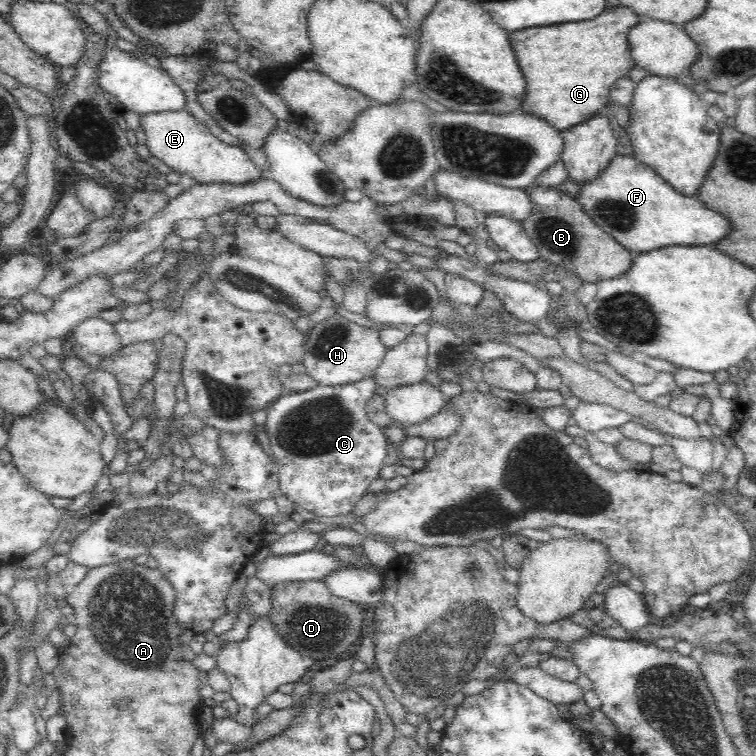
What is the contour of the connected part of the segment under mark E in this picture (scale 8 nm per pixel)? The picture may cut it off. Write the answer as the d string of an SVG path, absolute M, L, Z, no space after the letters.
M185 109L140 114L140 127L146 135L151 156L162 160L178 175L190 175L196 183L243 184L263 177L244 150L222 142Z

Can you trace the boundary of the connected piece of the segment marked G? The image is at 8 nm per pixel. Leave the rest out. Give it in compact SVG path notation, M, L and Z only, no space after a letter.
M619 5L606 8L600 16L576 24L552 24L544 28L524 28L508 33L520 70L526 78L526 96L522 100L521 113L540 117L559 131L572 128L590 116L602 113L609 104L610 88L618 78L627 76L635 61L630 53L627 35L640 16L631 8Z

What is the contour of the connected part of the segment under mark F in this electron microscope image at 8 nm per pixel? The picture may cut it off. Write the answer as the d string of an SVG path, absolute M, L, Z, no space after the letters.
M616 154L596 179L579 185L575 198L584 212L633 254L678 244L709 246L732 230L726 217L672 188L633 154Z

